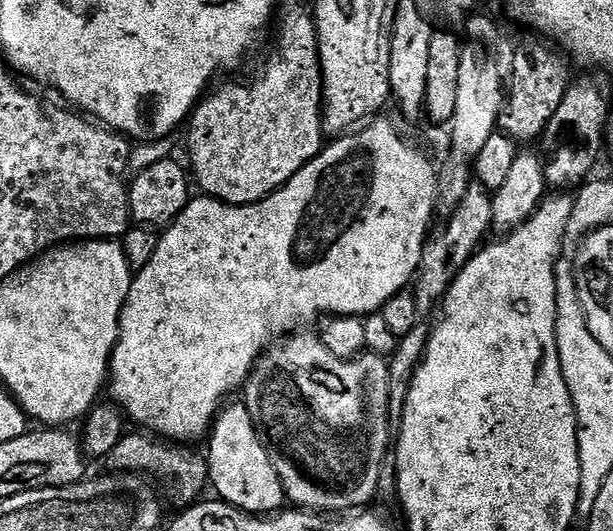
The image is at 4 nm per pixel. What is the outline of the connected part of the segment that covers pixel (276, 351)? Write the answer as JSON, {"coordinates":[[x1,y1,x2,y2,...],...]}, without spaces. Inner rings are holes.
{"coordinates":[[298,330,274,339,253,363,243,385,243,403,279,474,290,505,321,514,345,514,374,503,379,470,391,450,389,360,381,356,384,355,369,350,352,360,337,358,323,346,320,335,313,333,312,336,309,330]]}

